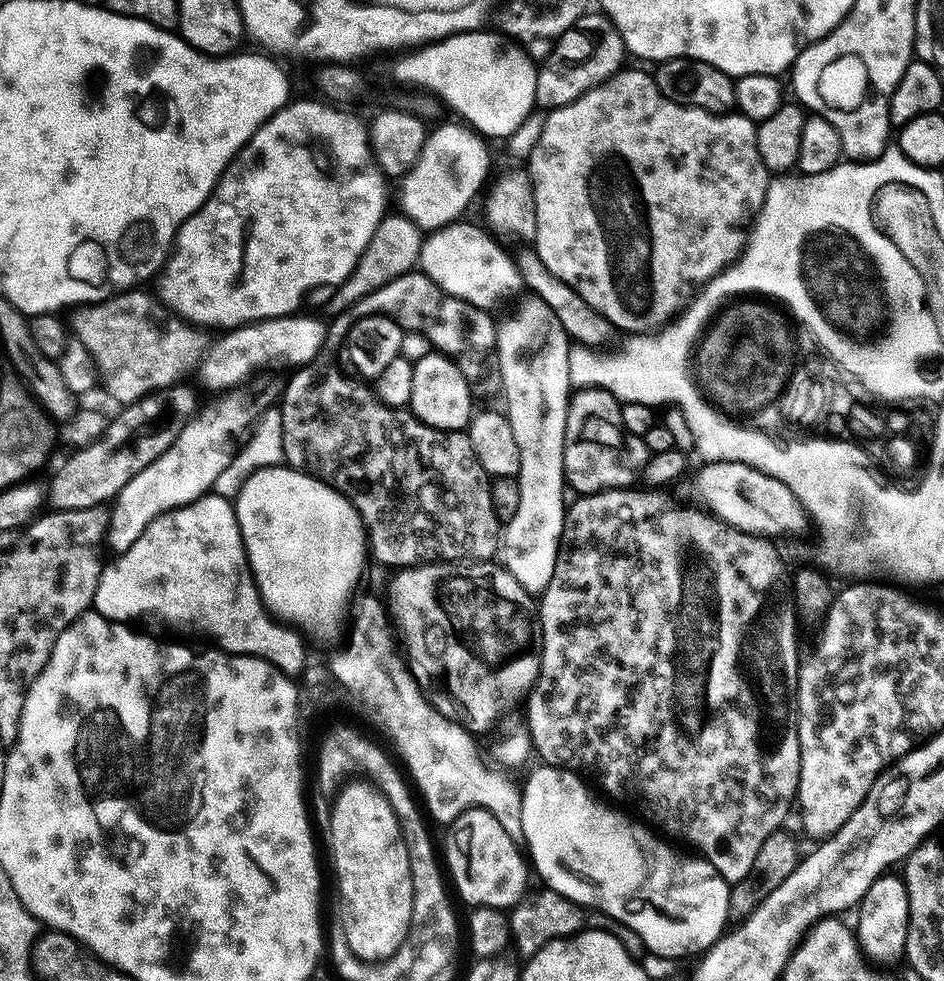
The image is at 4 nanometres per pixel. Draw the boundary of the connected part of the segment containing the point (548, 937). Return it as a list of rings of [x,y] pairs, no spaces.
[[[544,886],[541,889],[541,892],[529,891],[510,912],[510,940],[514,948],[516,944],[517,950],[522,954],[521,957],[532,956],[538,950],[542,950],[542,946],[546,946],[551,940],[561,940],[567,936],[577,936],[579,932],[595,930],[618,938],[618,942],[622,942],[624,949],[634,959],[643,960],[646,955],[644,943],[642,938],[638,938],[638,934],[634,934],[634,930],[630,930],[630,926],[610,918],[605,912],[583,908],[550,887]]]

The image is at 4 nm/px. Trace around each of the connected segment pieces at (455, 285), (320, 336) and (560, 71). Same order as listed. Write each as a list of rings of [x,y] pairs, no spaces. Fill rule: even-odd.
[[[464,223],[447,224],[444,228],[429,231],[420,245],[418,268],[446,294],[465,300],[476,308],[492,310],[507,292],[521,287],[520,272],[515,259],[504,253],[495,235],[476,224]]]
[[[275,316],[269,320],[256,320],[253,324],[242,324],[239,328],[225,331],[220,341],[213,343],[200,357],[198,373],[200,380],[212,391],[220,394],[225,390],[235,389],[251,372],[281,360],[284,364],[299,366],[308,364],[320,353],[324,344],[326,324],[323,319],[315,320],[312,316]]]
[[[592,10],[580,17],[574,28],[566,30],[552,45],[550,54],[545,56],[542,63],[536,69],[536,108],[540,110],[551,110],[561,108],[574,98],[578,98],[586,90],[598,86],[604,80],[609,80],[615,72],[621,71],[625,67],[624,56],[626,49],[618,30],[613,26],[611,20],[599,11]]]

